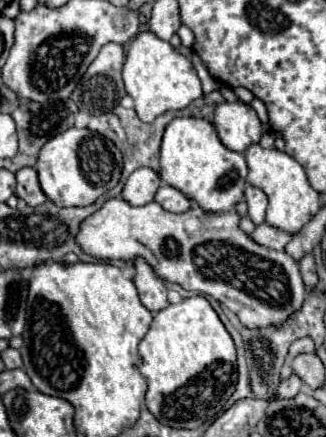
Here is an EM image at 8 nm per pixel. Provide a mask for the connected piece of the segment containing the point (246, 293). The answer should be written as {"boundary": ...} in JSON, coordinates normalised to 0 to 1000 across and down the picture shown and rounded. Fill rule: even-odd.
{"boundary":[[[334,455],[298,487],[267,497],[236,538],[248,570],[285,588],[310,593],[377,593],[408,597],[420,584],[451,593],[475,625],[518,643],[543,648],[574,666],[647,675],[678,698],[702,703],[752,748],[819,748],[862,744],[899,712],[911,712],[936,684],[936,652],[917,629],[911,597],[874,574],[831,574],[807,561],[788,561],[739,519],[739,492],[727,483],[702,487],[629,487],[617,474],[592,474],[567,487],[518,487],[482,460],[463,460],[439,474],[396,469],[383,455]]]}

